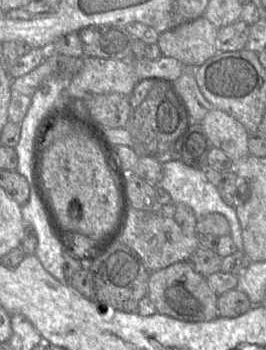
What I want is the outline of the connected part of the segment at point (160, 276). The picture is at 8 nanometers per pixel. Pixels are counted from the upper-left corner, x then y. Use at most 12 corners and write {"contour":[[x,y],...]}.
{"contour":[[188,261],[151,272],[147,296],[181,321],[218,317],[218,295]]}

